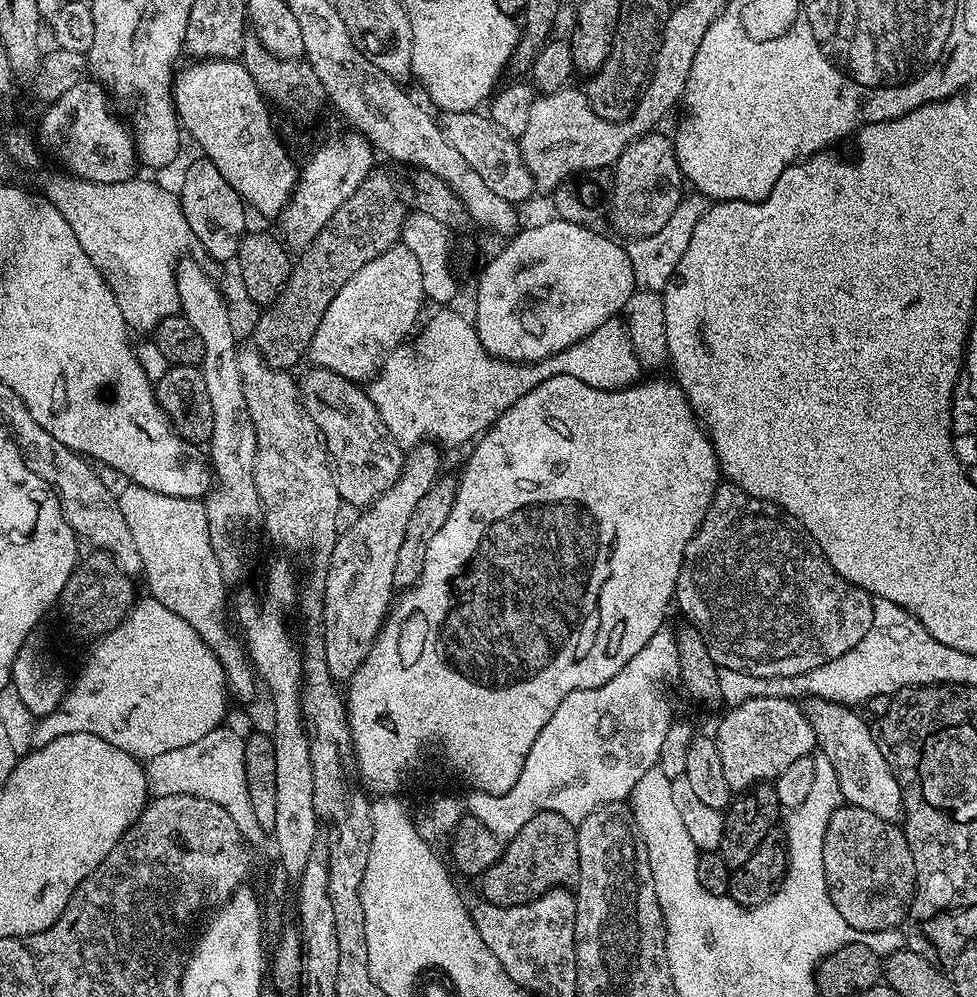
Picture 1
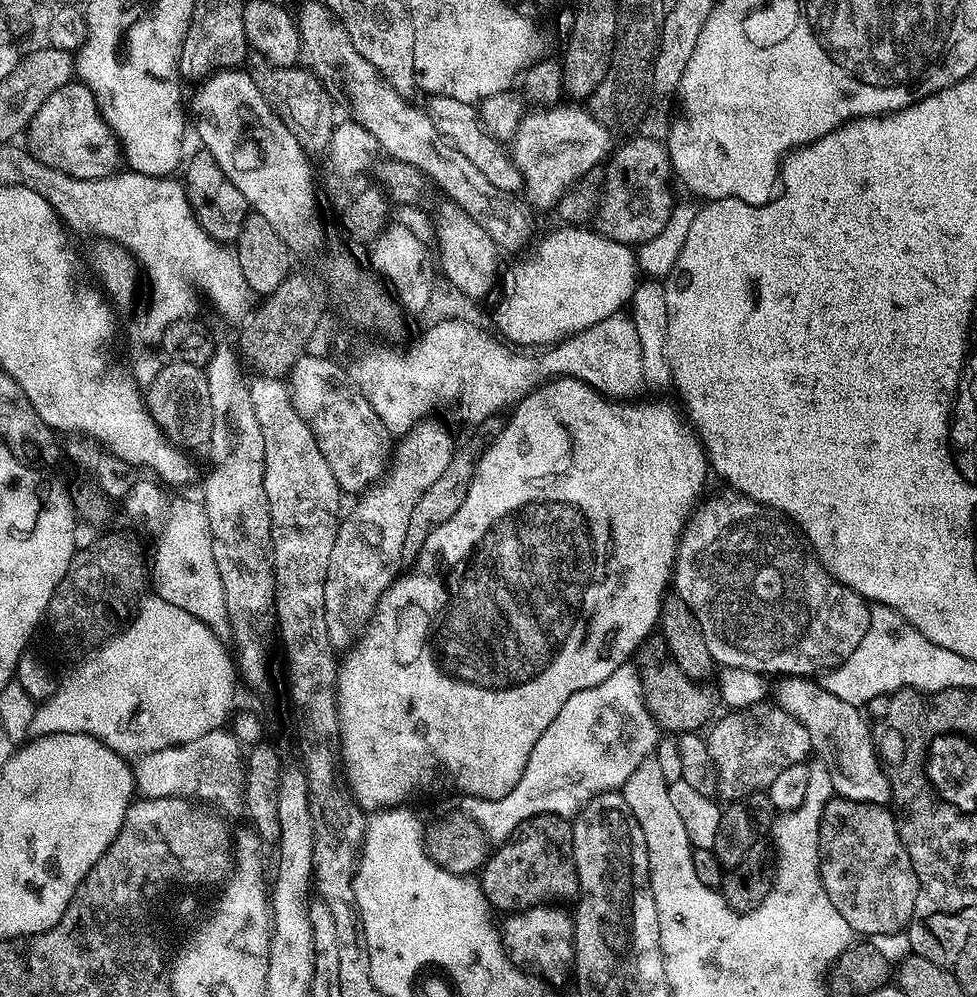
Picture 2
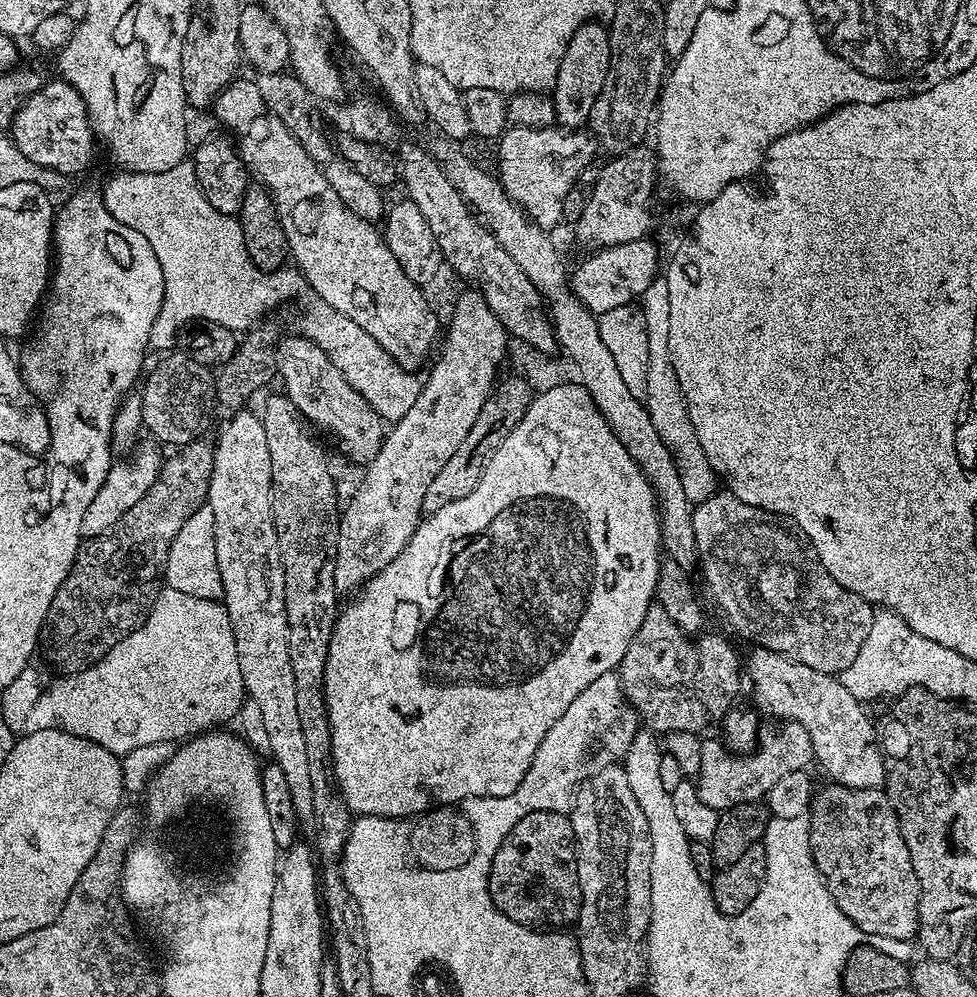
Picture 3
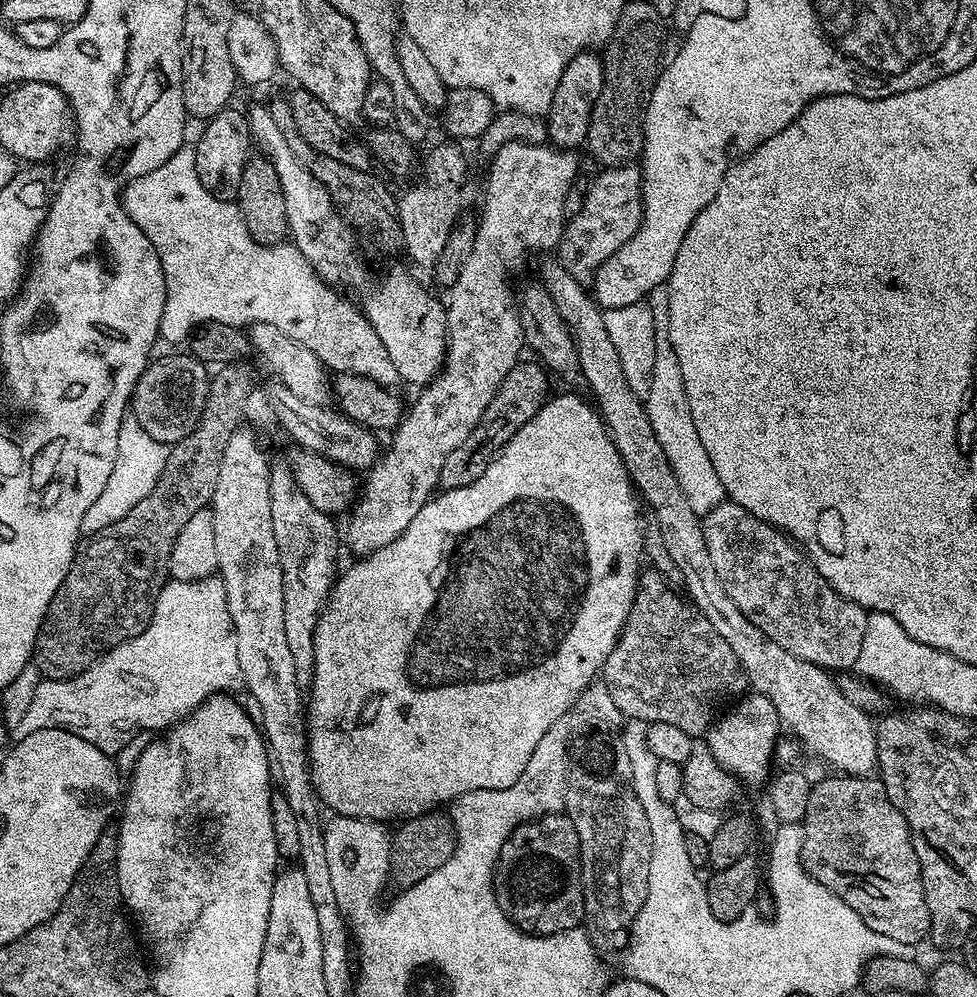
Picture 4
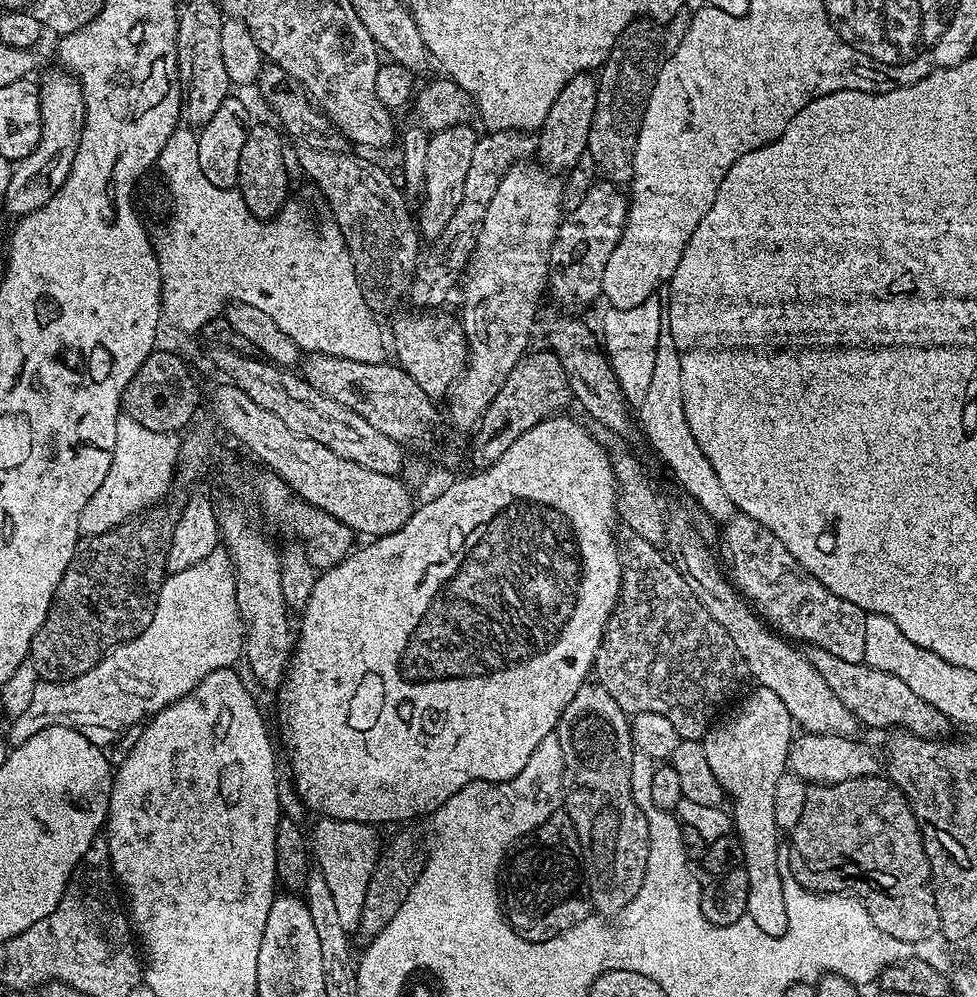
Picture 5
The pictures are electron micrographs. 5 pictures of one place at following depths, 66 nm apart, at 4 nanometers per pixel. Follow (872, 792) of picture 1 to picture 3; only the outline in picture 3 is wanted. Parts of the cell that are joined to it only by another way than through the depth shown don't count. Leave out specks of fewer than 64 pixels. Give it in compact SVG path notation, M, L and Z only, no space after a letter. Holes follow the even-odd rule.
M753 647L753 652L746 656L746 676L752 679L752 688L760 699L759 707L765 713L782 720L793 720L806 726L806 734L810 734L812 754L815 763L821 764L828 771L828 780L847 788L880 788L884 782L884 757L880 755L878 728L870 717L864 713L865 705L836 676L818 670L810 670L797 660L778 654L769 648Z

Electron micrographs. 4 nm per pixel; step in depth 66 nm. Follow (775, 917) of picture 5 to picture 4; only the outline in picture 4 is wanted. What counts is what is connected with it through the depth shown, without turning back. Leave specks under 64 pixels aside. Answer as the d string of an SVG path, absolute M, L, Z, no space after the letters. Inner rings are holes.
M757 692L741 695L706 733L708 748L714 758L718 758L720 765L744 786L763 785L769 779L774 768L776 742L781 736L782 725L778 710L774 710L774 702Z

